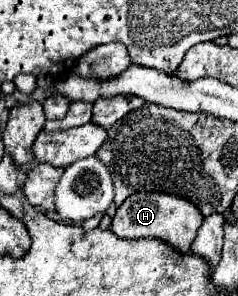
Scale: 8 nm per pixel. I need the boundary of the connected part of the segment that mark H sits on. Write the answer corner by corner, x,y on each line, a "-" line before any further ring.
135,193
127,197
123,205
117,209
111,223
111,231
123,239
143,239
143,237
161,239
175,251
181,251
181,255
185,255
189,253
201,223
203,223
201,211
183,197
173,197
169,193

